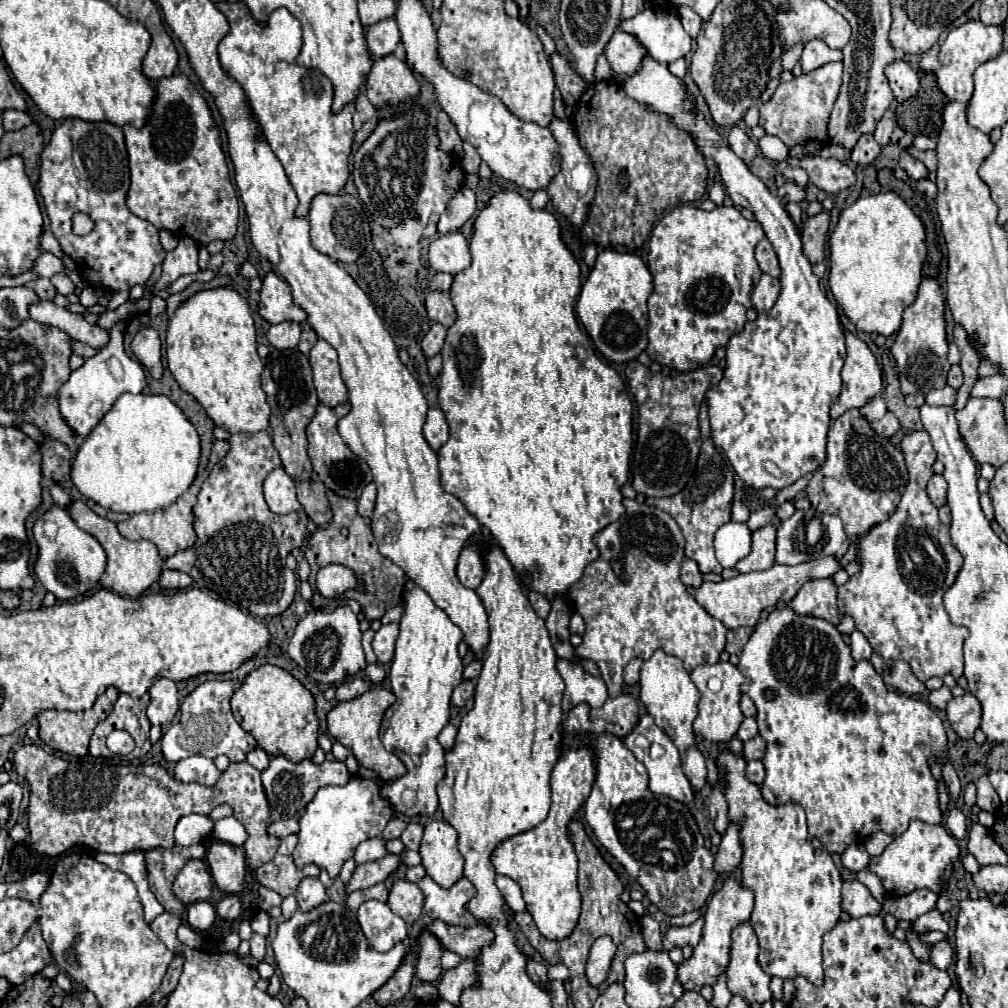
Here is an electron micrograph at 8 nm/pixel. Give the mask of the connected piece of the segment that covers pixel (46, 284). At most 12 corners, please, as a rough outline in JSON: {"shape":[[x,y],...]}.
{"shape":[[43,277],[27,283],[41,301],[53,301],[55,287]]}

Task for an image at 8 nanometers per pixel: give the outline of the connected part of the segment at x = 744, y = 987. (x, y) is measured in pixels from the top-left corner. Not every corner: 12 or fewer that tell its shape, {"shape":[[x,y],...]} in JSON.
{"shape":[[751,923],[731,937],[727,987],[749,1005],[773,1001]]}

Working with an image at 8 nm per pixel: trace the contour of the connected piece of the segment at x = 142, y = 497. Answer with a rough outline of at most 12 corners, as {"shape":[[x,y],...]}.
{"shape":[[123,393],[81,443],[79,493],[153,513],[197,475],[167,395]]}

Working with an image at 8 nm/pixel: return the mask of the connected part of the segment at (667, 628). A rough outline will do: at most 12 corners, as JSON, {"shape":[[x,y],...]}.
{"shape":[[623,499],[569,587],[609,697],[655,649],[719,663],[675,519]]}

